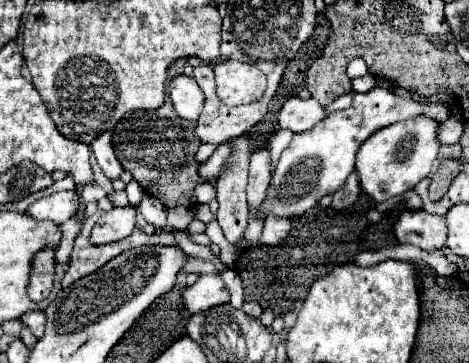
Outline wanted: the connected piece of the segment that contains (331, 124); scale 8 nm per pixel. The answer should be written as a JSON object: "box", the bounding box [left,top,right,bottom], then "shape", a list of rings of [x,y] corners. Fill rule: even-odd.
{"box":[264,85,448,217],"shape":[[[382,85],[372,87],[368,93],[354,95],[354,101],[348,109],[334,111],[316,127],[294,135],[292,143],[282,151],[282,157],[278,161],[272,185],[268,187],[264,213],[268,215],[270,211],[274,211],[278,217],[294,217],[306,213],[324,195],[336,193],[336,189],[344,185],[346,177],[354,171],[354,157],[358,147],[372,133],[392,123],[416,117],[430,117],[440,121],[448,117],[448,109],[444,105],[428,105],[416,103],[412,99],[402,99]]]}

